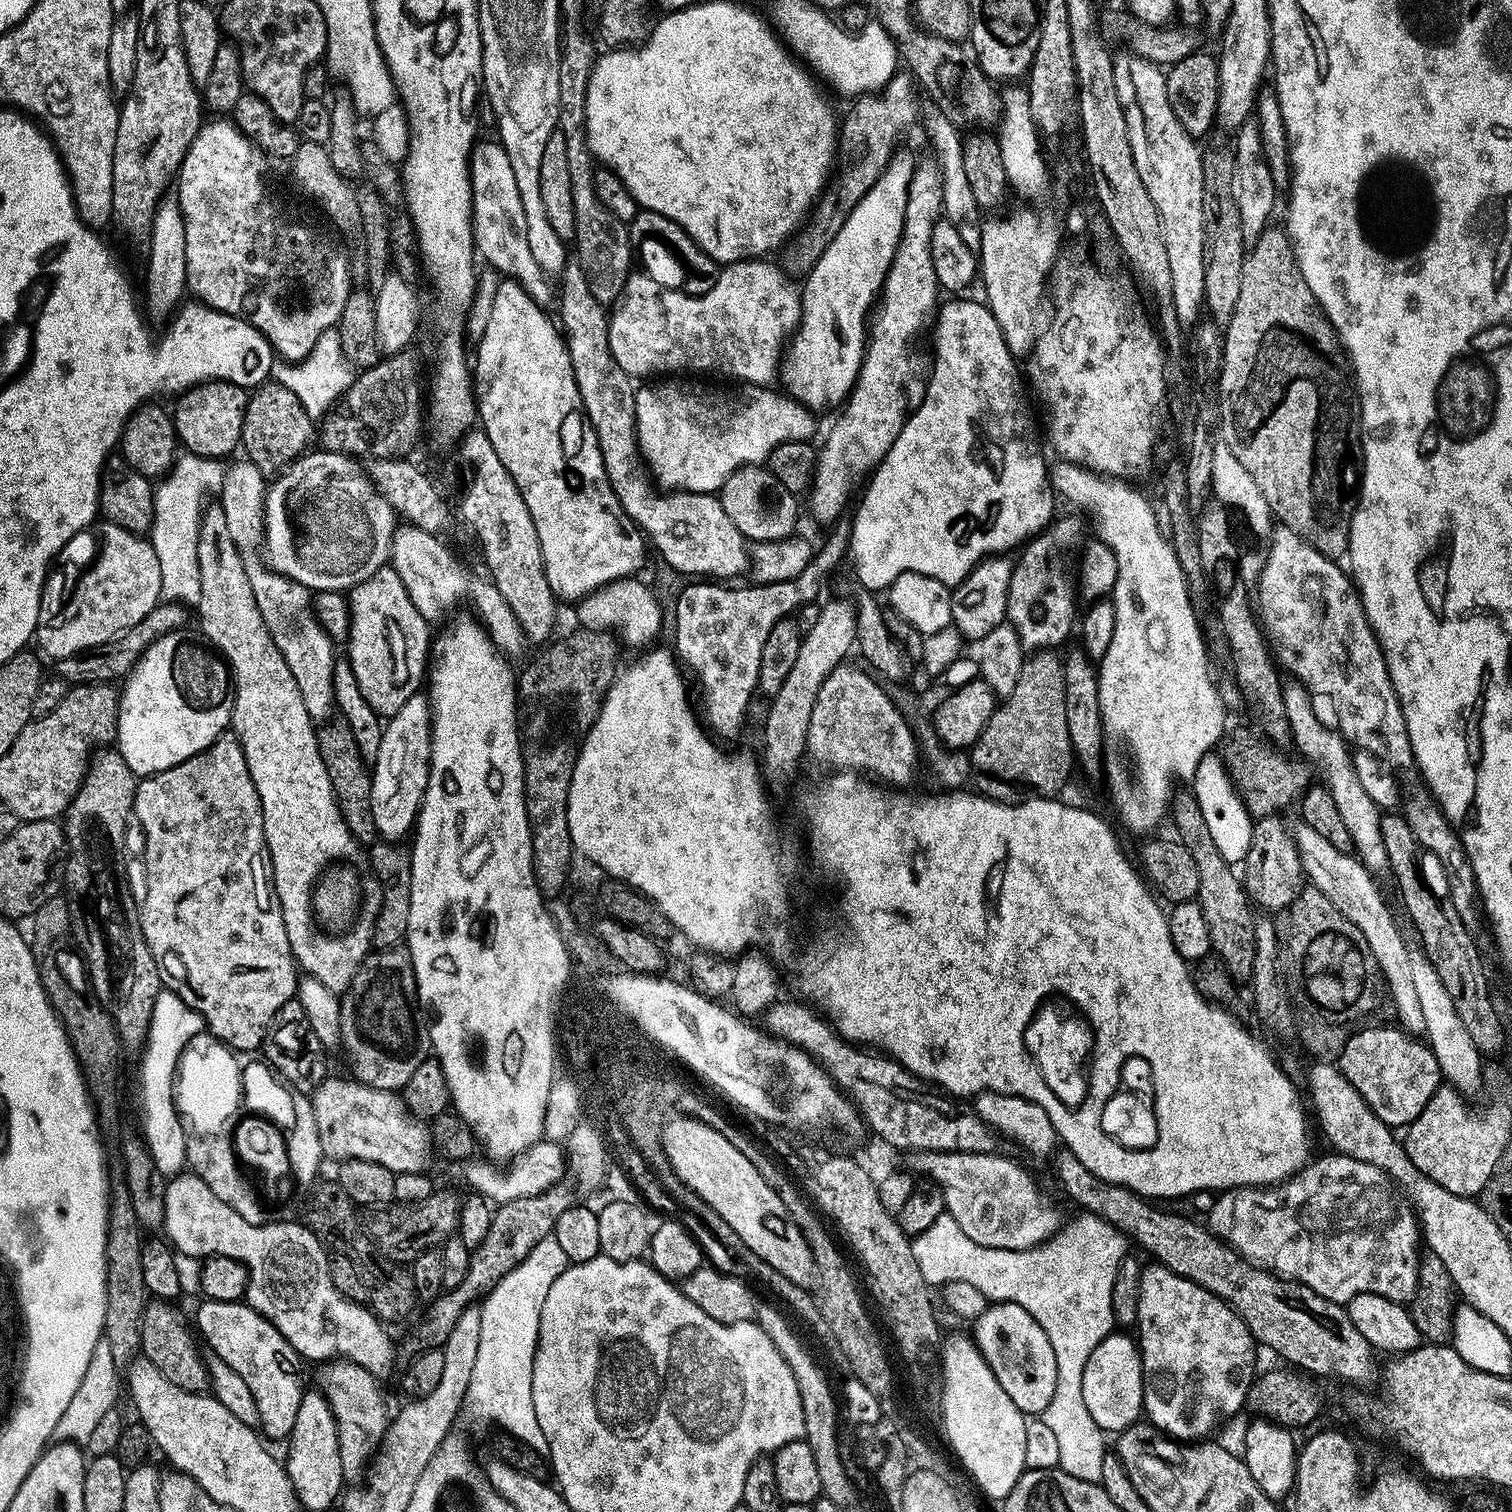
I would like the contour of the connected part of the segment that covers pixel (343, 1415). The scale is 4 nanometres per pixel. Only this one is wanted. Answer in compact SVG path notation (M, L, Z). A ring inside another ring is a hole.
M333 1358L321 1363L319 1368L319 1391L328 1399L328 1405L336 1419L338 1458L342 1458L342 1474L345 1481L359 1481L383 1442L390 1421L388 1404L380 1389L381 1381L370 1370L343 1358Z

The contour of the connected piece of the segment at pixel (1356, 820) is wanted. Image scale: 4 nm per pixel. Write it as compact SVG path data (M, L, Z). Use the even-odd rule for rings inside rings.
M1295 678L1285 679L1283 689L1286 714L1292 727L1292 738L1295 747L1300 747L1304 752L1312 752L1313 757L1311 756L1311 759L1313 761L1316 759L1324 763L1324 770L1328 774L1328 781L1326 781L1328 793L1332 795L1338 806L1338 814L1346 826L1355 855L1363 861L1368 869L1387 869L1389 867L1388 854L1384 845L1384 835L1380 829L1382 812L1370 796L1366 794L1365 787L1358 782L1358 776L1355 774L1352 765L1352 752L1349 745L1335 727L1329 726L1327 728L1316 717L1316 708L1312 705L1314 697L1299 680Z

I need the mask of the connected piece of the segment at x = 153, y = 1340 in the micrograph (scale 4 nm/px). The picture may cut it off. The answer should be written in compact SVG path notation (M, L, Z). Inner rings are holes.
M155 1298L145 1305L143 1321L140 1323L140 1352L170 1382L187 1391L201 1393L210 1382L205 1359L192 1336L189 1319L187 1322L185 1314L174 1306L171 1301Z

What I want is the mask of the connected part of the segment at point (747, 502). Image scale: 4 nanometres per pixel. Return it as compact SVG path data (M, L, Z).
M740 466L722 481L718 499L722 510L748 542L784 542L796 528L797 499L762 466Z

